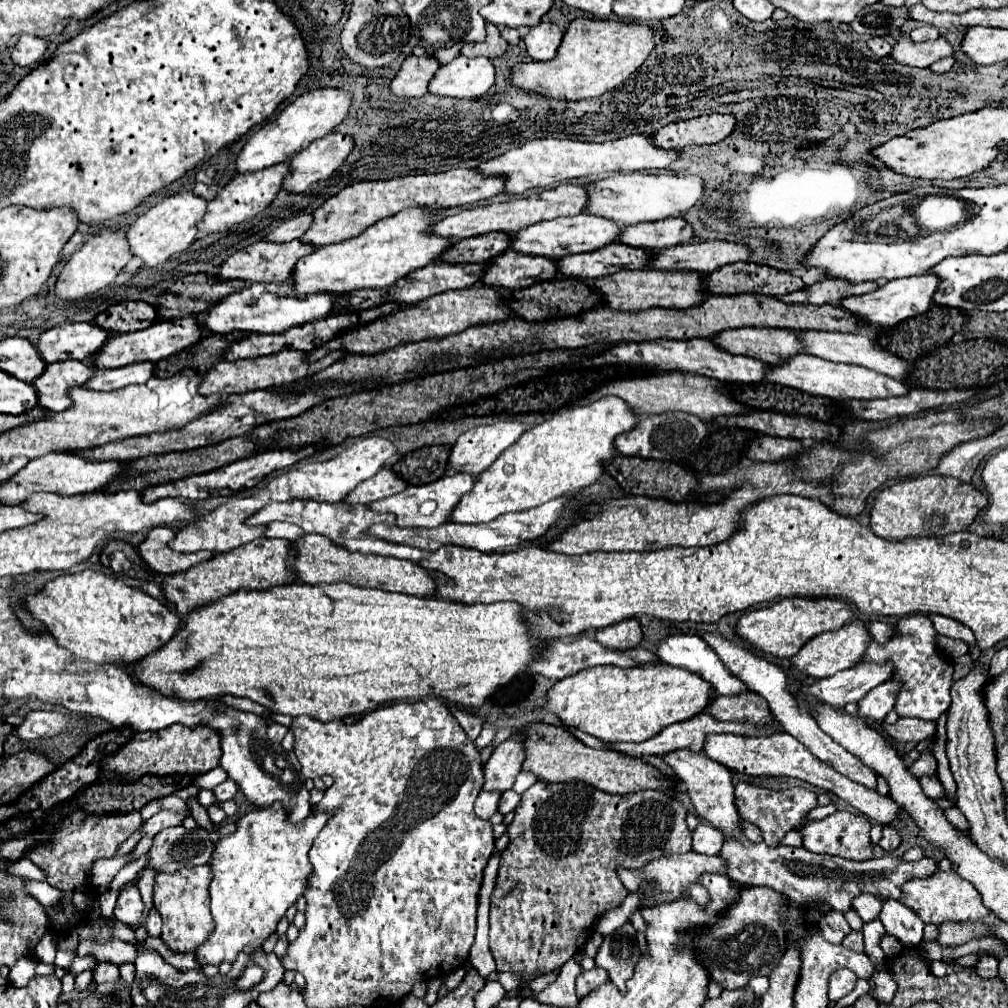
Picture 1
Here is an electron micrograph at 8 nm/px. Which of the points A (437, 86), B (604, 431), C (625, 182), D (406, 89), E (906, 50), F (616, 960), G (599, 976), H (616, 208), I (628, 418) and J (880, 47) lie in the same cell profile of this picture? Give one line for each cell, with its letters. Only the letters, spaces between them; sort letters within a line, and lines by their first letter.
A
B I
C H
D
E
F
G
J

